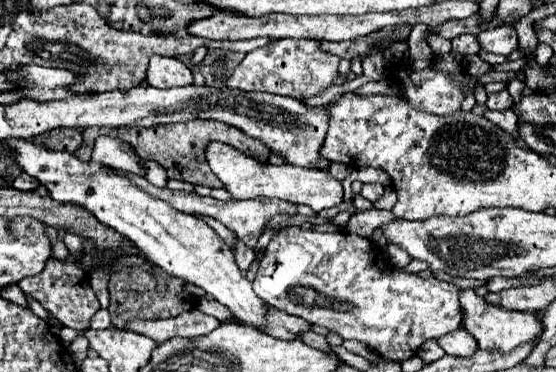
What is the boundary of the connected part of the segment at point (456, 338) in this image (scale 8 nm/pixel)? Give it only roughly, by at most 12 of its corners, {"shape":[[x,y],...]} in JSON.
{"shape":[[457,329],[439,339],[447,355],[473,355],[479,345]]}

